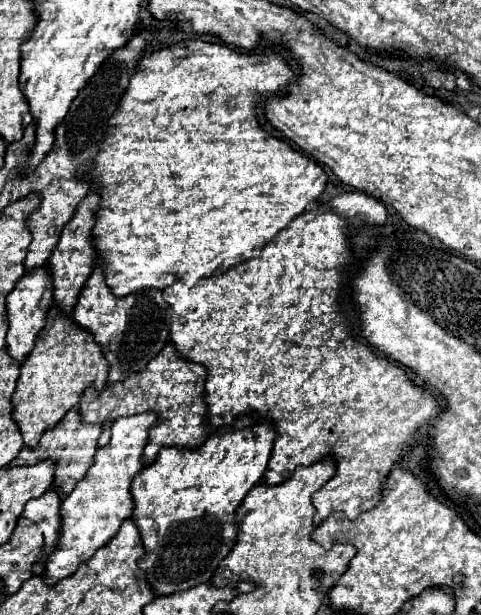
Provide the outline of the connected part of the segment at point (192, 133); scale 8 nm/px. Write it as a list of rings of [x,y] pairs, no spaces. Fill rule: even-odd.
[[[188,39],[182,43],[176,43],[172,47],[164,47],[148,57],[142,57],[138,71],[132,75],[130,85],[120,101],[120,107],[110,119],[108,133],[104,143],[100,145],[100,153],[94,157],[94,171],[92,171],[92,183],[100,191],[100,209],[96,213],[96,225],[94,225],[94,245],[100,261],[104,263],[106,283],[112,289],[114,295],[122,297],[128,293],[134,293],[138,289],[156,287],[164,289],[172,285],[182,275],[194,275],[194,277],[208,277],[218,275],[226,271],[228,267],[248,261],[260,255],[262,247],[268,245],[276,237],[276,233],[284,227],[288,227],[296,215],[304,213],[306,205],[318,199],[318,195],[326,189],[328,175],[324,169],[318,169],[318,163],[310,157],[304,157],[300,151],[292,149],[292,145],[284,139],[278,139],[270,135],[260,123],[256,115],[256,105],[262,99],[262,95],[278,95],[294,81],[292,67],[284,61],[284,57],[278,51],[270,53],[238,53],[230,47],[224,47],[220,43],[206,43],[200,39]]]

